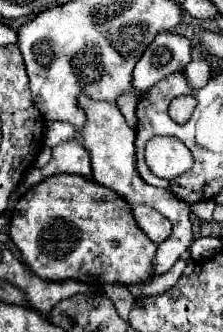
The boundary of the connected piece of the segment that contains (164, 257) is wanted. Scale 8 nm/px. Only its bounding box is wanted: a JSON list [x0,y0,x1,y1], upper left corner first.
[43,96,192,274]

